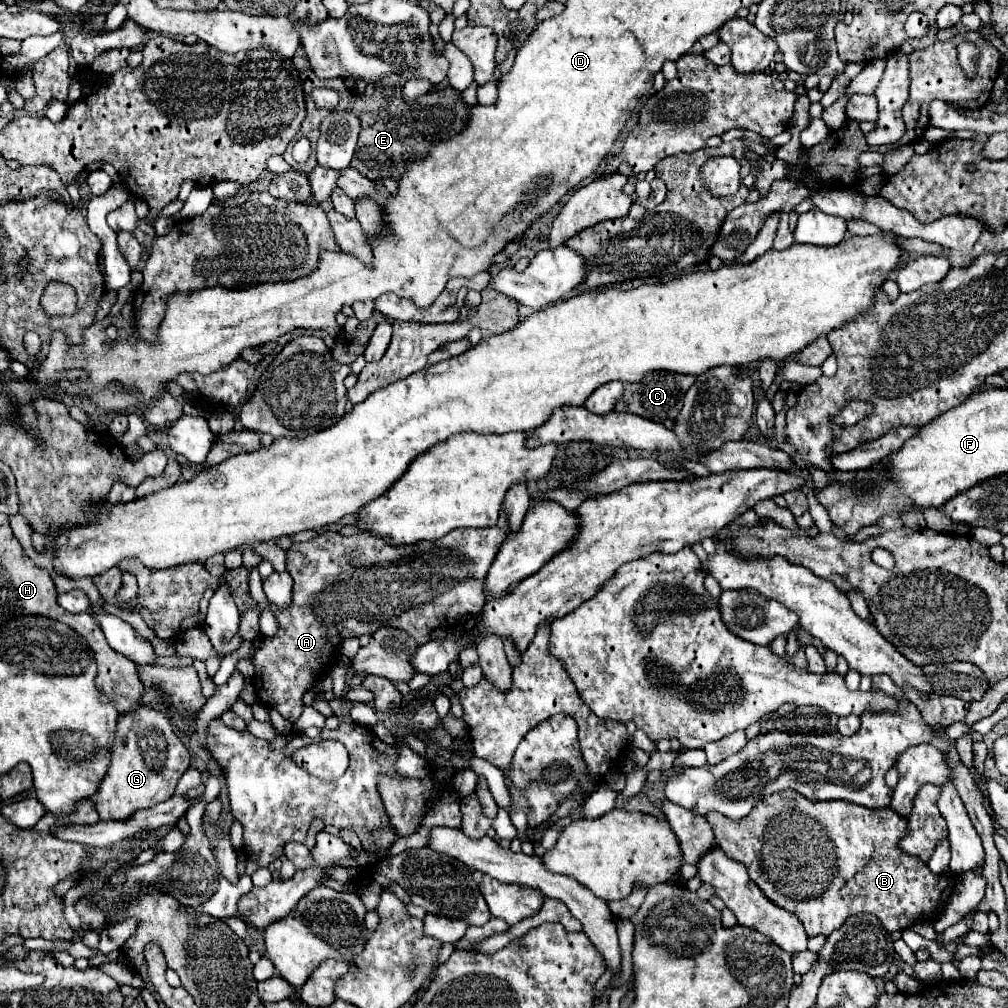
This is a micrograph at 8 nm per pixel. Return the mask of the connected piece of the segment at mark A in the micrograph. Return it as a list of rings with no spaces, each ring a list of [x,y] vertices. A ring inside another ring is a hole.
[[[501,511],[501,519],[499,519],[499,523],[495,527],[485,527],[485,529],[455,529],[455,531],[447,533],[445,537],[437,539],[437,541],[419,541],[415,545],[397,545],[397,547],[393,547],[393,545],[383,543],[383,539],[379,535],[373,535],[371,531],[361,531],[361,533],[357,533],[353,537],[343,537],[341,533],[329,531],[329,533],[323,533],[323,535],[319,535],[319,537],[307,541],[307,543],[293,543],[291,549],[289,549],[289,553],[287,553],[287,571],[291,573],[293,583],[295,583],[295,587],[293,587],[293,607],[289,607],[289,611],[277,611],[271,605],[271,609],[275,611],[277,623],[279,623],[279,631],[277,631],[275,637],[265,637],[261,641],[261,645],[259,645],[259,649],[253,655],[253,663],[255,663],[253,685],[255,685],[259,701],[263,705],[267,705],[267,707],[275,707],[285,719],[289,719],[291,723],[295,723],[299,719],[301,711],[303,711],[301,699],[303,699],[305,691],[313,685],[315,677],[319,677],[319,673],[323,673],[323,669],[331,665],[331,659],[325,659],[325,655],[329,655],[329,651],[333,651],[333,649],[339,649],[341,637],[359,637],[363,633],[371,635],[371,633],[375,633],[381,627],[393,627],[393,629],[401,629],[401,631],[409,633],[419,645],[423,645],[423,643],[427,643],[431,639],[431,631],[433,629],[437,629],[437,627],[439,629],[447,629],[447,627],[455,625],[461,617],[479,613],[481,607],[485,605],[485,599],[487,599],[485,593],[483,593],[483,579],[485,579],[485,575],[487,575],[487,571],[489,571],[489,567],[491,567],[491,563],[493,563],[499,547],[507,539],[507,533],[509,533],[509,525],[507,525],[507,519],[505,519],[505,511]]]

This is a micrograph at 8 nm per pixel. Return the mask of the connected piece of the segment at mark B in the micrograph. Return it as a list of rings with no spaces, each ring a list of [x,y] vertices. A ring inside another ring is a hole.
[[[781,791],[761,799],[757,807],[739,821],[709,813],[709,825],[715,831],[717,845],[747,867],[751,881],[755,881],[775,905],[797,915],[809,937],[819,933],[831,935],[849,915],[857,913],[875,915],[889,933],[905,931],[917,921],[935,921],[957,883],[955,877],[935,875],[921,859],[901,851],[899,841],[905,837],[907,825],[905,817],[897,815],[891,807],[869,809],[849,801],[809,801],[797,791]]]

